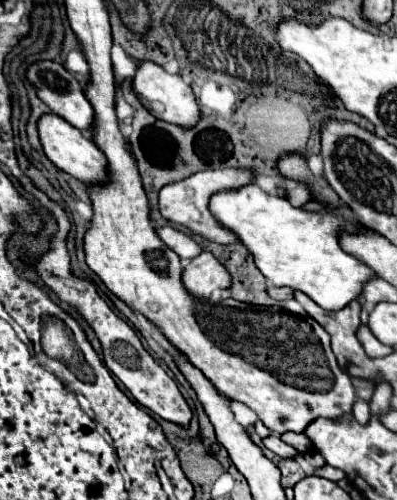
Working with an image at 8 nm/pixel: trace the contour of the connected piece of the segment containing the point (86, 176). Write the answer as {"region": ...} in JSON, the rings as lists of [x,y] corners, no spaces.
{"region":[[[43,113],[41,119],[37,121],[37,133],[39,133],[39,141],[43,145],[47,159],[55,167],[59,167],[61,171],[69,173],[71,177],[75,177],[87,185],[105,181],[105,169],[107,169],[105,163],[107,161],[101,155],[101,151],[97,149],[97,145],[91,139],[87,139],[87,135],[83,135],[83,131],[79,131],[77,127],[71,127],[71,123],[63,121],[55,113]]]}

